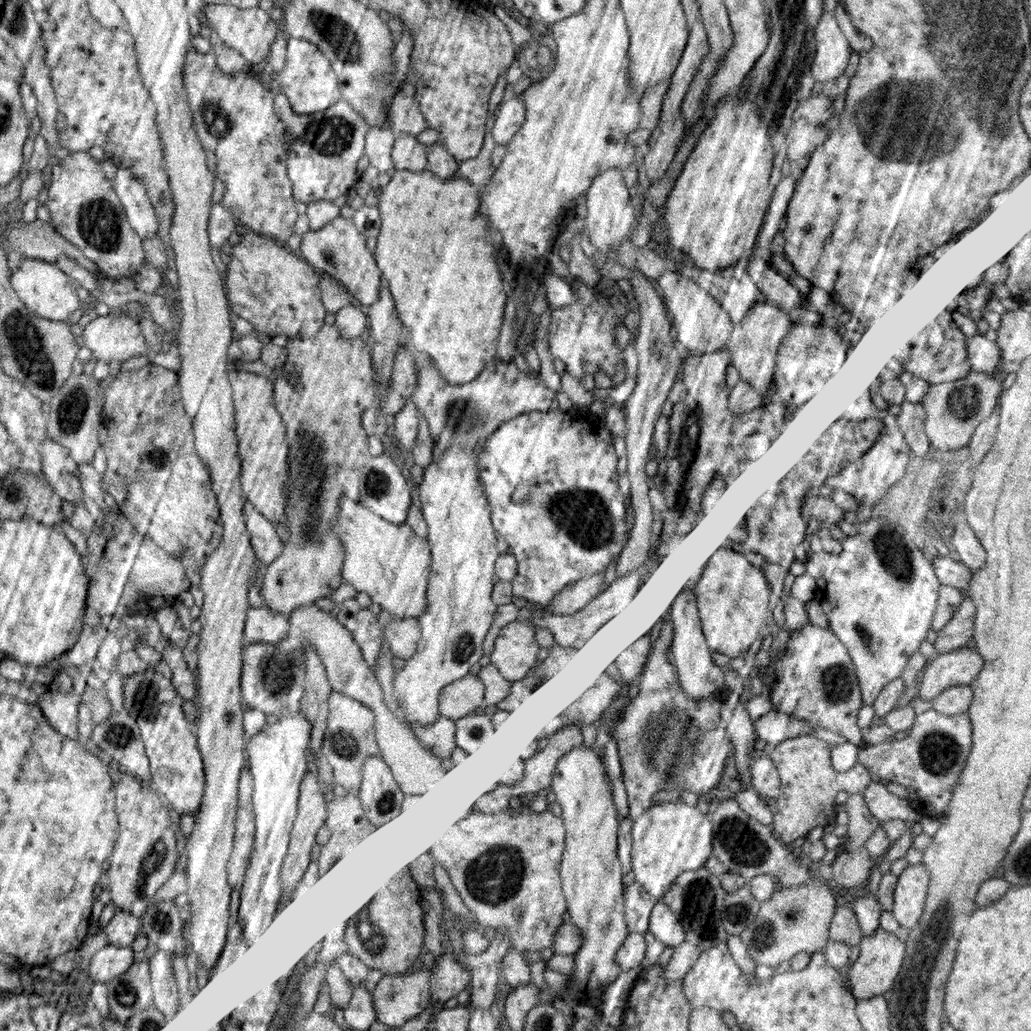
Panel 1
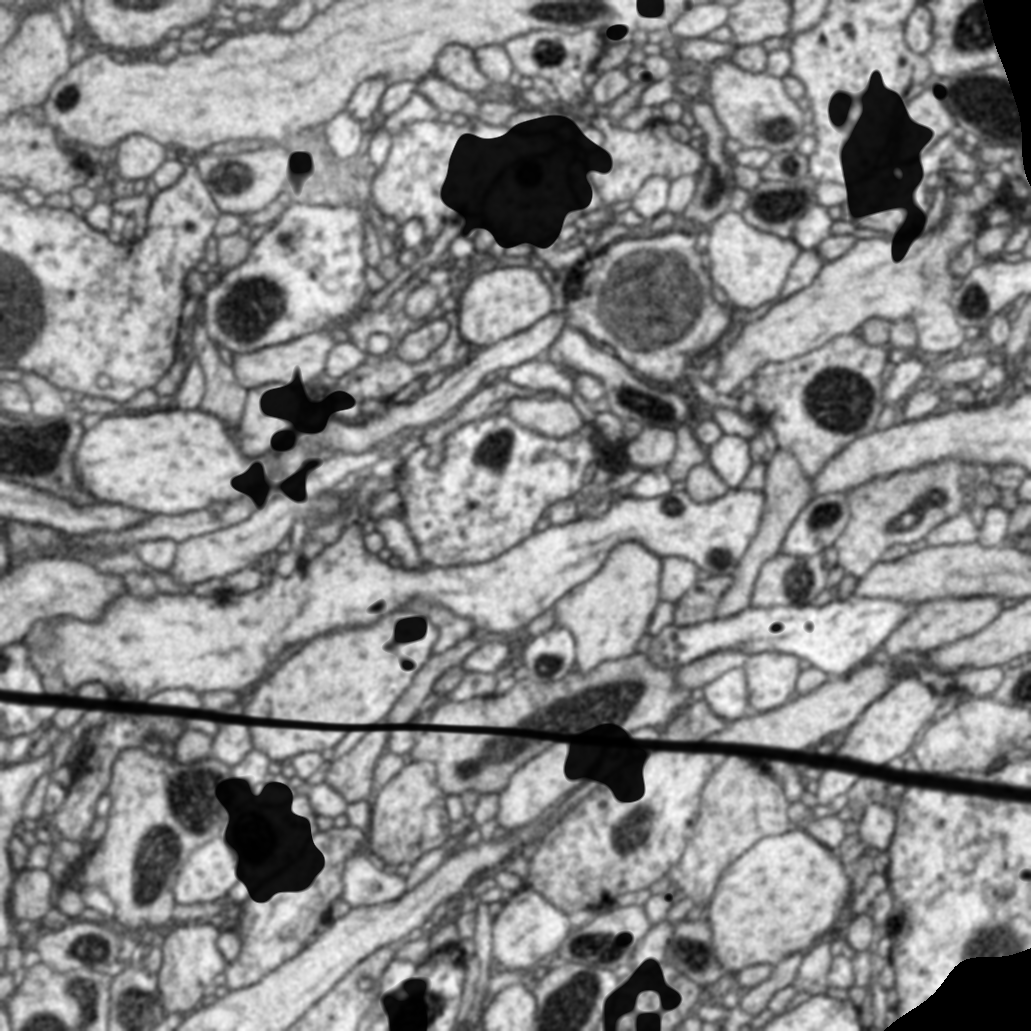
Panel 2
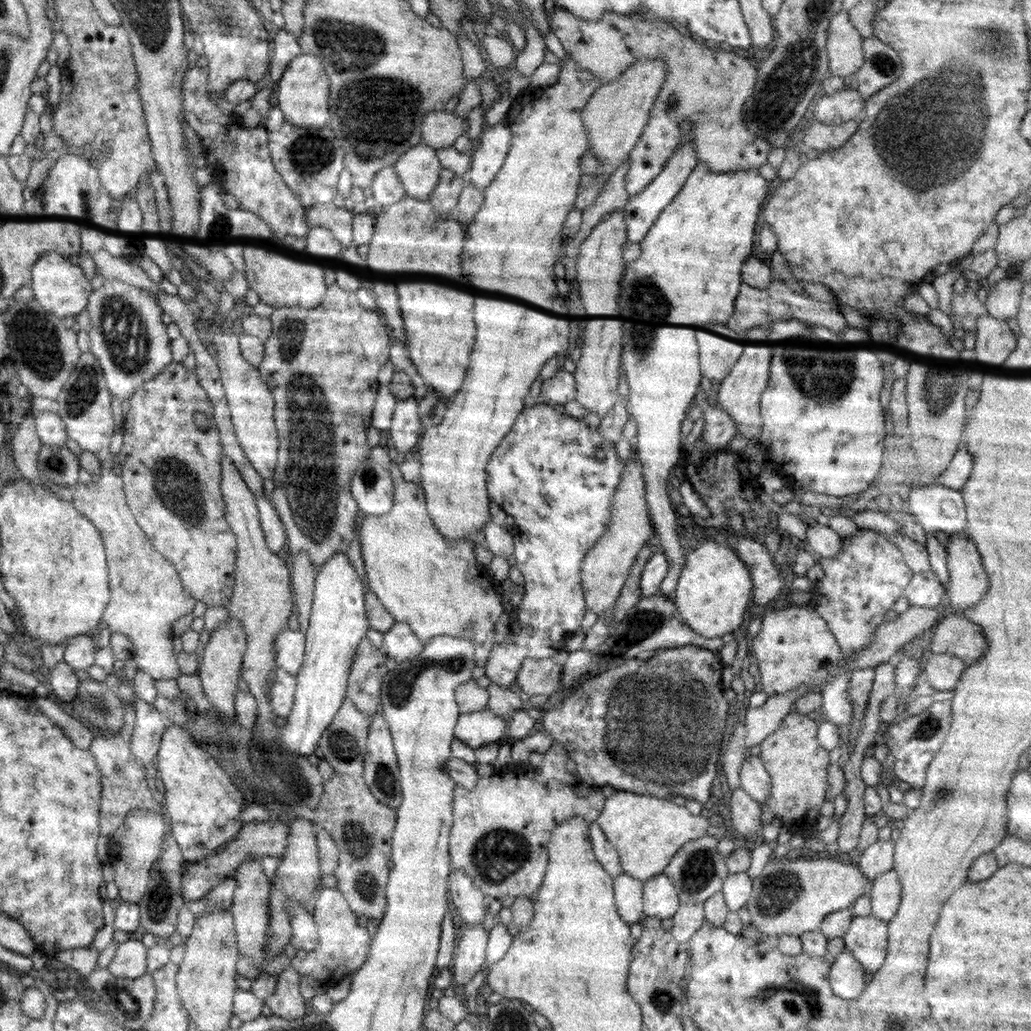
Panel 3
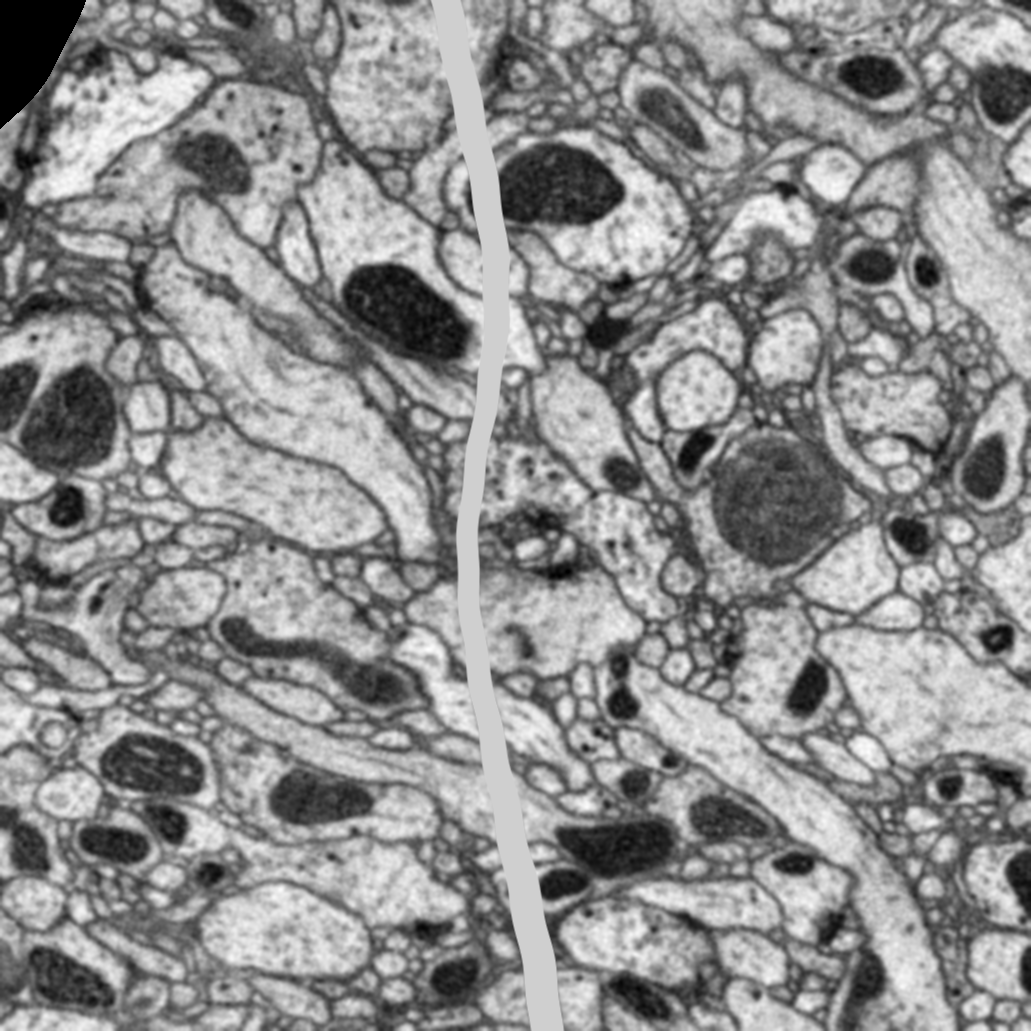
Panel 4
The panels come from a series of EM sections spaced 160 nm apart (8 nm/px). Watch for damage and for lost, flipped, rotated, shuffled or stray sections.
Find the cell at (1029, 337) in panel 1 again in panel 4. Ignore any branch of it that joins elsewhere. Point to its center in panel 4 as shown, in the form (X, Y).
(615, 5)

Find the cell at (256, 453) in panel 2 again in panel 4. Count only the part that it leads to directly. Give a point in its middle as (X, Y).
(465, 258)

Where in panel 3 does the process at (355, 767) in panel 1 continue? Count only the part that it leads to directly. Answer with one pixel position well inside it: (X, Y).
(344, 746)

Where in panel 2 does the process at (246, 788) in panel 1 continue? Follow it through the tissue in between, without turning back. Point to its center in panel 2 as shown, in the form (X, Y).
(933, 624)

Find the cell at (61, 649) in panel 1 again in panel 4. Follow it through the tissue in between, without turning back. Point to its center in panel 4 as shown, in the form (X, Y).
(283, 929)

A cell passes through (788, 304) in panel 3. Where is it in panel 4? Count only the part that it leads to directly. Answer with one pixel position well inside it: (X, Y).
(425, 196)

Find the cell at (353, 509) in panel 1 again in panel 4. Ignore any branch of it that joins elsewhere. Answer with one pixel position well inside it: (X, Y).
(514, 620)

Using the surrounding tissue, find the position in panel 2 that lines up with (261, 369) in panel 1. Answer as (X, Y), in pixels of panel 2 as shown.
(492, 789)

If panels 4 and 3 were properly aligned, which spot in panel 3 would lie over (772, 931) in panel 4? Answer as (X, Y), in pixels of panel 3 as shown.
(285, 939)

